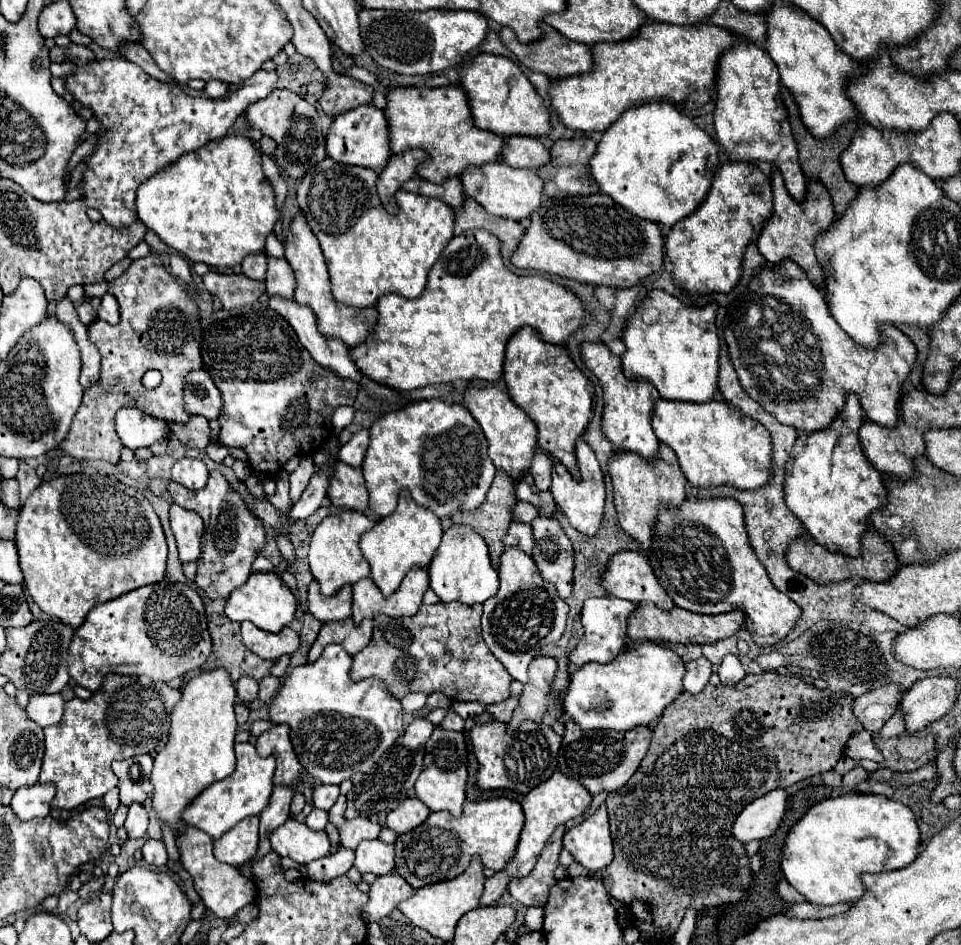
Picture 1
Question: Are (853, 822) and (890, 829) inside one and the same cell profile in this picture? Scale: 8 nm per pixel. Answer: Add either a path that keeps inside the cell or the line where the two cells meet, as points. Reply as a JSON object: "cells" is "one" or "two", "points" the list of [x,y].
{"cells":"one","points":[[872,824]]}

